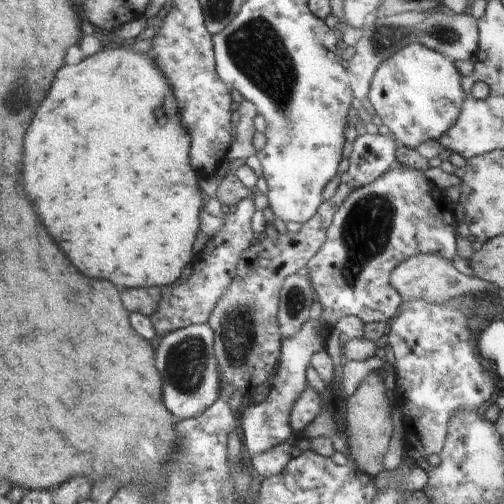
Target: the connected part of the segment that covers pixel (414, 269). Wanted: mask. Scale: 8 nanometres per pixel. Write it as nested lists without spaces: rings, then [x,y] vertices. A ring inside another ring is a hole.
[[[422,252],[404,260],[391,272],[391,285],[400,292],[404,301],[428,300],[442,304],[462,296],[475,295],[478,292],[490,292],[493,296],[501,296],[499,285],[479,279],[476,276],[464,276],[455,268],[453,262],[436,252]]]

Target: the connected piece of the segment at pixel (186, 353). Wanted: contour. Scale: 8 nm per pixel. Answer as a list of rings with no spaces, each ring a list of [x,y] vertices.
[[[210,322],[184,327],[166,335],[158,352],[158,368],[164,376],[166,404],[178,419],[191,419],[204,414],[224,393],[223,380],[216,356],[216,333]]]

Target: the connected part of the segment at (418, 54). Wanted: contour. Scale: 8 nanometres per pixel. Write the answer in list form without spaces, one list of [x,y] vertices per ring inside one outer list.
[[[412,42],[382,62],[367,97],[395,140],[415,149],[422,142],[440,140],[458,122],[468,96],[463,79],[464,72],[456,60]]]

